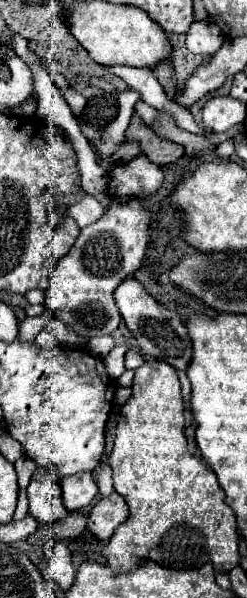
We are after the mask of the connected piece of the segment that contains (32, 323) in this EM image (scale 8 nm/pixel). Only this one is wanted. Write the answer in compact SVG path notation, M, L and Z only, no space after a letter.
M45 310L43 316L39 318L25 318L21 324L19 324L19 338L21 342L29 342L29 340L35 340L35 336L41 332L41 328L51 320L51 312Z

